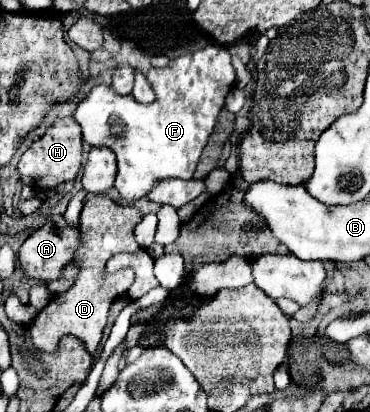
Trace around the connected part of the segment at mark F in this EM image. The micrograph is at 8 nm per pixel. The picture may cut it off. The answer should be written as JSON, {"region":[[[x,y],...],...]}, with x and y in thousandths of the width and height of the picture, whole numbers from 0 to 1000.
{"region":[[[565,104],[559,114],[516,133],[462,143],[446,163],[408,163],[395,189],[424,231],[408,255],[381,255],[354,231],[332,235],[300,211],[268,206],[246,216],[246,226],[214,250],[197,279],[203,294],[219,303],[224,337],[246,357],[295,357],[316,376],[322,473],[338,488],[370,488],[381,478],[397,478],[419,444],[441,434],[522,434],[543,367],[559,352],[559,337],[608,255],[608,235],[635,201],[635,167],[624,158],[624,131],[614,114]]]}

